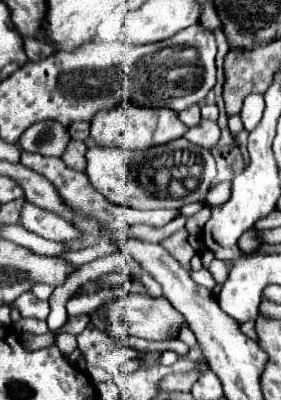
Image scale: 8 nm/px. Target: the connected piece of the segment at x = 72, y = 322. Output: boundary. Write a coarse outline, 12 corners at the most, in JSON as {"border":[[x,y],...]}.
{"border":[[72,315],[60,333],[78,335],[80,325],[90,323],[88,315]]}

